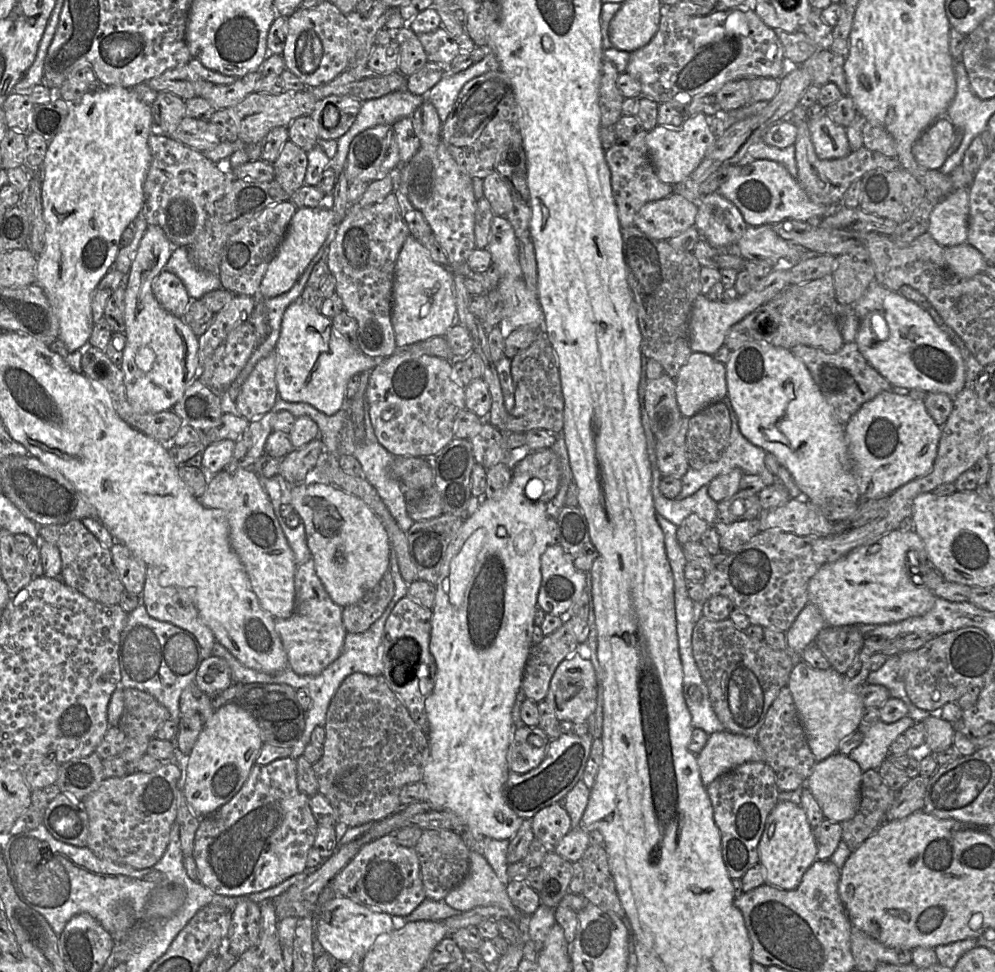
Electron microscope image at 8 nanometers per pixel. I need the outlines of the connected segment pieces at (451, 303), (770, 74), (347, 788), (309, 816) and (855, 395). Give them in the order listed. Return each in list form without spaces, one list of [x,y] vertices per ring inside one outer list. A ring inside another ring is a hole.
[[[412,235],[408,236],[396,261],[392,293],[391,321],[397,348],[445,336],[457,323],[456,314],[452,272],[435,262]]]
[[[662,4],[660,22],[655,35],[645,46],[630,53],[627,74],[637,79],[642,96],[658,104],[671,104],[684,118],[688,118],[687,107],[694,97],[715,95],[726,83],[746,78],[780,79],[790,67],[784,59],[783,47],[777,32],[764,24],[749,4],[738,5],[727,10],[714,10],[705,16],[689,16],[674,5]]]
[[[359,672],[347,676],[329,704],[324,729],[323,755],[312,765],[318,792],[333,806],[337,822],[360,826],[401,809],[401,789],[422,781],[429,740],[385,677]]]
[[[287,757],[267,765],[255,763],[236,795],[216,811],[200,818],[192,856],[199,881],[214,893],[248,896],[276,886],[307,868],[308,852],[314,845],[318,823],[310,807],[310,797],[299,789],[296,760]]]
[[[855,342],[844,343],[842,348],[833,354],[806,345],[796,345],[790,351],[805,364],[837,419],[843,425],[847,424],[865,402],[881,392],[894,390],[894,387],[867,362]]]

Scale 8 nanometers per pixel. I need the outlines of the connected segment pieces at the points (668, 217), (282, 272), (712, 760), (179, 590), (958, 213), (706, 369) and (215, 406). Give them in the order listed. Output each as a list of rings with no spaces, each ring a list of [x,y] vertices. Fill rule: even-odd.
[[[672,193],[644,204],[635,214],[634,225],[653,239],[669,240],[693,226],[697,212],[697,204]]]
[[[329,206],[298,208],[287,227],[285,237],[275,257],[265,272],[257,298],[273,298],[289,291],[304,273],[329,235],[336,232],[339,223],[337,215]]]
[[[729,731],[709,735],[706,745],[697,755],[697,764],[704,786],[747,762],[765,762],[765,754],[757,738]]]
[[[148,566],[144,589],[141,594],[141,601],[147,613],[163,622],[169,622],[175,626],[191,632],[201,644],[205,652],[212,654],[216,639],[212,630],[203,622],[196,607],[194,591],[178,586],[161,586],[159,583],[160,569],[155,566]]]
[[[969,189],[953,190],[941,199],[930,214],[928,233],[942,247],[956,246],[967,241]]]
[[[692,352],[675,378],[675,392],[682,417],[691,418],[706,406],[720,402],[727,396],[725,365],[714,360],[712,355]]]
[[[195,379],[186,389],[183,397],[173,406],[184,425],[195,430],[207,431],[220,422],[224,414],[221,408],[221,394]]]

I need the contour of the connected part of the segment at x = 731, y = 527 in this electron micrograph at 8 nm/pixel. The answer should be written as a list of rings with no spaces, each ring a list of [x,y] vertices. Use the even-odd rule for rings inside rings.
[[[742,520],[732,523],[716,521],[713,525],[719,534],[720,547],[728,552],[736,552],[741,546],[746,544],[753,536],[758,534],[760,520]]]

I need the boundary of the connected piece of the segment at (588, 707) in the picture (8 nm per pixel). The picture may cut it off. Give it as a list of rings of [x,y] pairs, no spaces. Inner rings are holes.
[[[578,653],[563,660],[552,676],[545,701],[560,722],[586,721],[597,707],[597,679],[591,660]]]

